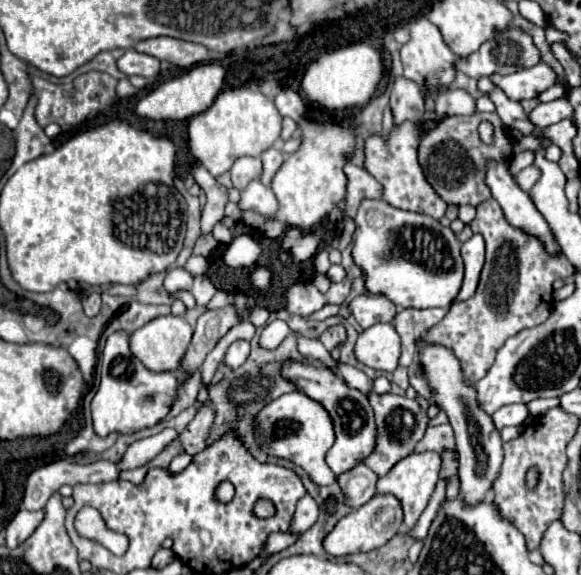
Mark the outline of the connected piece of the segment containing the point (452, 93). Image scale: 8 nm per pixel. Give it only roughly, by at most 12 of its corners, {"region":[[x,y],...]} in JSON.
{"region":[[446,90],[436,98],[440,118],[476,112],[464,90]]}

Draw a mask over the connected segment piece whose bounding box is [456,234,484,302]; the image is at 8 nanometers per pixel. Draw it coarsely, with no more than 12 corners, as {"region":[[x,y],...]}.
{"region":[[474,234],[462,244],[466,264],[456,302],[468,300],[476,290],[484,264],[484,238]]}

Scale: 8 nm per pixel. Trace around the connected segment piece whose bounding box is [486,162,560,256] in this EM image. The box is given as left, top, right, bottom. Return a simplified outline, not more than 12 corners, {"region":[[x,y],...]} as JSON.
{"region":[[488,164],[486,184],[510,226],[538,238],[550,256],[560,244],[508,164]]}

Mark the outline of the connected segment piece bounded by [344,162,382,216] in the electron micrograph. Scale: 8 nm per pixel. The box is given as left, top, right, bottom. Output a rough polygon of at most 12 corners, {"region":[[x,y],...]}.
{"region":[[348,162],[346,212],[356,214],[362,200],[382,198],[382,184]]}

